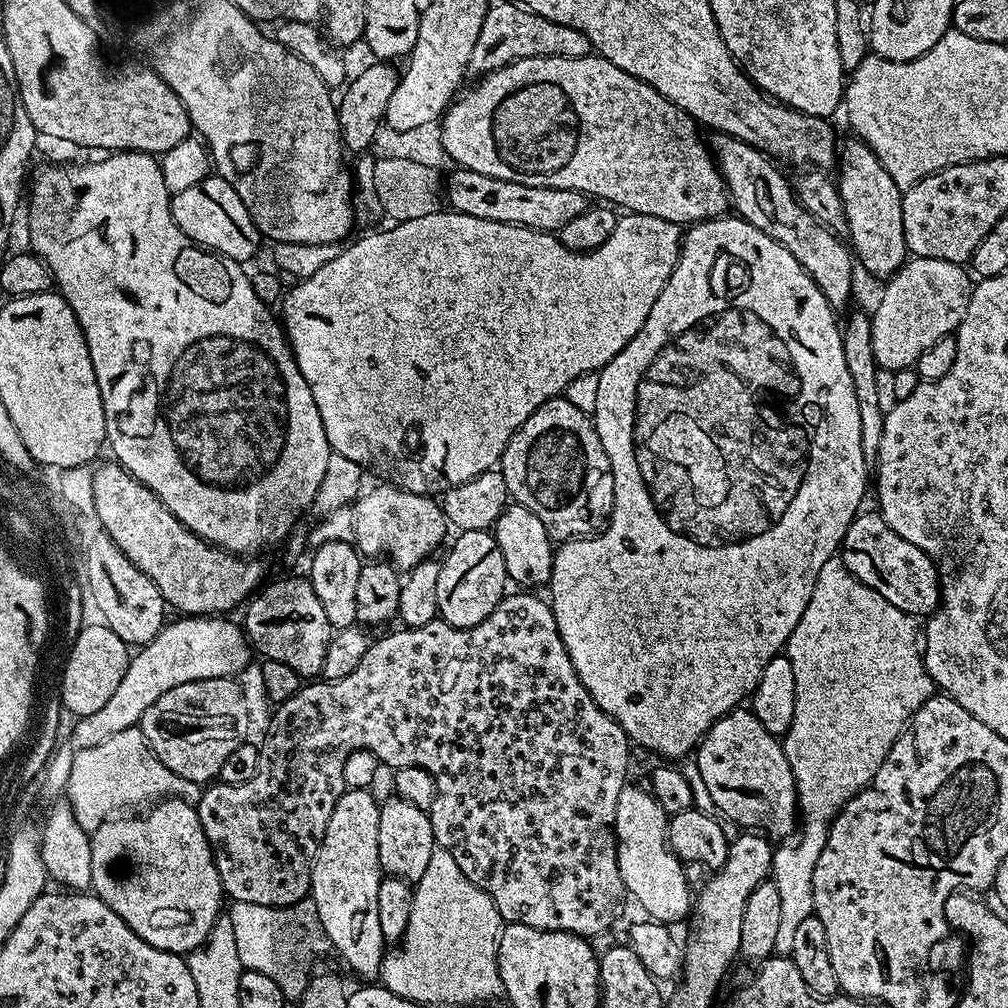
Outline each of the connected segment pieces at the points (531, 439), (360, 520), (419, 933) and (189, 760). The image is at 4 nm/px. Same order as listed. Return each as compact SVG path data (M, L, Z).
M563 395L552 397L530 414L511 436L498 465L509 497L536 514L554 542L577 539L589 533L592 515L587 503L588 492L600 472L609 469L609 456L598 438L593 419Z
M377 483L377 488L365 491L351 505L353 514L353 541L356 551L364 558L383 558L397 570L418 566L429 559L432 552L450 532L444 509L431 495L405 492L395 484Z
M437 846L430 854L430 866L426 866L426 874L422 880L415 881L414 895L416 905L410 910L410 922L406 926L406 934L399 946L385 955L380 974L379 983L383 987L390 989L395 996L400 996L404 1000L412 1000L418 1006L424 1004L476 1004L479 1000L492 1000L497 995L503 993L503 984L499 980L498 966L496 965L496 944L498 935L498 917L496 908L489 901L488 897L483 895L478 886L474 886L474 882L470 882L466 878L466 874L462 874L462 870L458 870L458 862L454 862L452 855L444 848Z
M235 679L199 680L186 682L182 686L174 686L174 690L166 690L150 710L141 718L139 725L148 739L152 753L174 774L186 778L201 786L215 781L222 770L222 762L226 762L233 750L244 741L246 734L246 707L243 702L243 690Z

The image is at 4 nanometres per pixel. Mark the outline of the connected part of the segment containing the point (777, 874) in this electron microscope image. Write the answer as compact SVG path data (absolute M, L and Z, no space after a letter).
M833 558L822 566L822 574L818 574L818 582L814 586L814 594L810 594L810 606L802 614L798 621L798 626L794 626L794 634L790 634L786 645L786 654L790 658L790 666L794 666L794 718L792 725L782 737L784 753L790 762L790 770L796 779L796 803L798 805L798 831L794 838L785 839L783 842L775 845L772 854L772 874L770 879L774 886L778 886L780 895L782 918L779 919L780 928L778 930L778 942L776 943L775 955L791 957L792 947L794 946L794 933L798 931L798 926L805 918L814 915L812 907L814 906L814 866L818 866L818 854L822 854L822 846L826 846L828 837L828 828L832 824L832 819L837 816L846 806L850 798L857 796L862 789L874 778L876 771L882 766L882 762L888 756L889 750L894 746L894 742L908 726L908 721L912 715L917 712L928 701L929 696L933 695L934 685L930 674L924 665L922 655L922 632L918 627L917 621L908 616L890 602L886 602L878 594L877 590L867 588L847 569L840 558Z

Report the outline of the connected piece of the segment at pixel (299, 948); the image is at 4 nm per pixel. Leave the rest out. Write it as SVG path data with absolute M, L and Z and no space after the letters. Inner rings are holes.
M305 898L285 908L234 900L230 907L232 909L227 909L226 914L234 926L234 942L238 946L241 969L266 974L266 978L280 984L280 989L289 1001L299 1001L313 971L312 955L316 948L312 945L312 939L321 935L312 899Z

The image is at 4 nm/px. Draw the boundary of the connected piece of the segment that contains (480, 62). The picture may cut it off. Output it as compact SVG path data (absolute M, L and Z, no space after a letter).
M519 3L496 4L489 7L486 18L482 22L482 31L478 34L478 42L474 42L474 51L470 54L468 71L476 78L483 78L489 72L504 68L522 58L531 56L565 56L578 58L589 55L593 51L591 42L582 30L574 30L574 26L562 26L558 22L550 22L550 18L535 16Z

